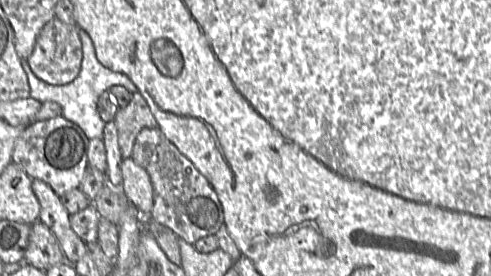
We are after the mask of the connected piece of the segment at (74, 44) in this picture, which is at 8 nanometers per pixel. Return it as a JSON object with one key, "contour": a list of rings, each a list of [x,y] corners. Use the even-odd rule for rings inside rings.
{"contour":[[[56,17],[44,25],[28,58],[29,67],[38,79],[51,85],[65,85],[78,76],[83,57],[78,28],[77,25],[65,24]]]}

